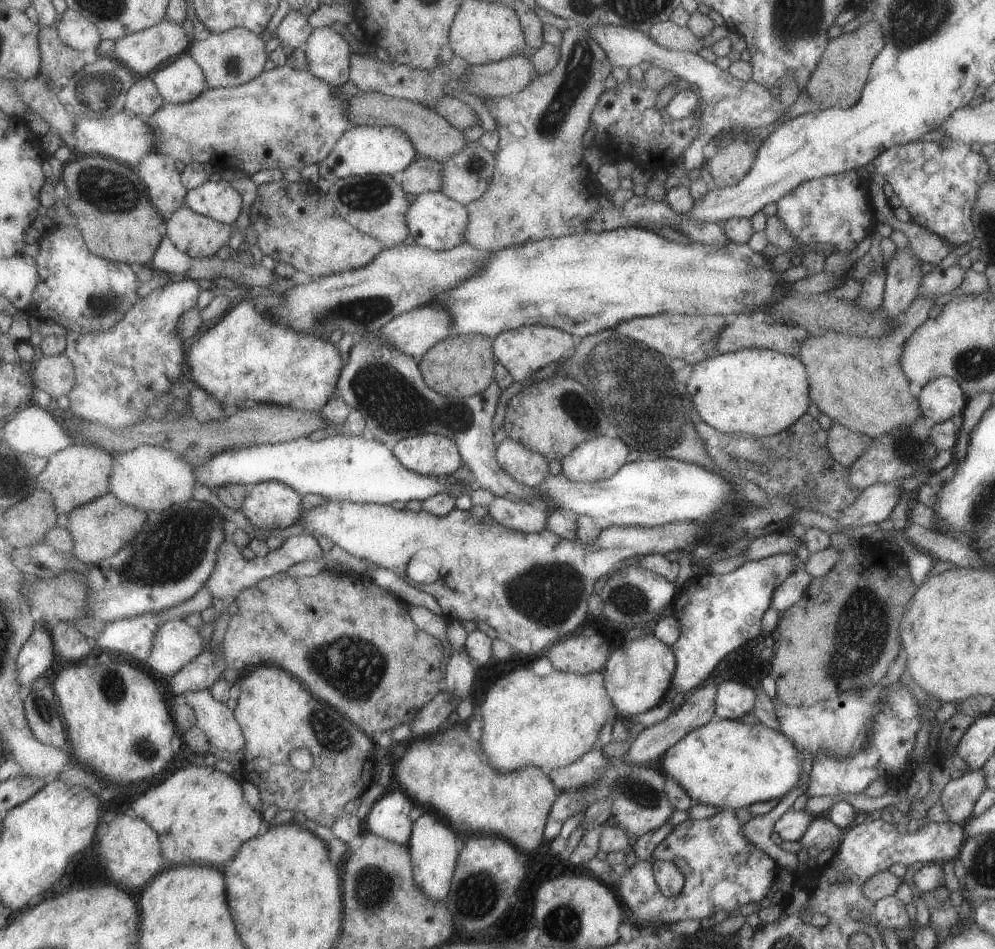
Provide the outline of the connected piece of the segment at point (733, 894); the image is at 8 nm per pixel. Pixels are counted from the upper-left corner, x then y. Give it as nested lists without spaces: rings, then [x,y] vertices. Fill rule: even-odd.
[[[723,808],[718,811],[711,811],[709,818],[703,820],[699,818],[688,818],[685,819],[685,821],[673,826],[671,832],[669,832],[669,834],[663,838],[657,846],[655,846],[651,858],[648,861],[637,861],[634,866],[629,868],[622,866],[619,869],[619,874],[619,881],[616,884],[613,884],[613,887],[615,888],[615,891],[618,892],[618,895],[621,895],[622,902],[625,903],[630,908],[631,912],[633,912],[634,916],[636,916],[635,918],[637,918],[637,920],[639,918],[653,918],[657,924],[660,924],[663,927],[668,927],[671,923],[679,922],[679,920],[689,920],[689,918],[701,920],[701,918],[713,916],[713,914],[715,914],[715,912],[719,912],[719,910],[725,910],[725,912],[731,913],[732,911],[737,910],[740,906],[743,906],[743,904],[760,901],[766,894],[769,894],[769,888],[775,881],[777,876],[777,864],[768,854],[765,854],[765,852],[763,852],[759,847],[756,847],[754,843],[749,842],[749,840],[745,838],[742,833],[742,826],[739,824],[739,820],[735,817],[735,811],[733,809]],[[654,860],[673,862],[679,869],[679,872],[682,872],[682,875],[684,876],[684,885],[681,892],[677,894],[677,896],[666,897],[660,893],[653,876],[652,862]]]

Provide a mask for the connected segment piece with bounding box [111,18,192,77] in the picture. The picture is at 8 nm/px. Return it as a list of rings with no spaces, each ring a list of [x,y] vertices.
[[[165,19],[154,27],[136,32],[115,42],[111,54],[122,60],[138,77],[151,76],[163,66],[188,52],[192,44],[184,25]]]

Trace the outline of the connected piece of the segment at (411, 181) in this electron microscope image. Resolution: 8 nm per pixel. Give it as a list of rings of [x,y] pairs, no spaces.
[[[418,157],[403,172],[393,176],[409,194],[417,198],[423,193],[443,190],[443,170],[441,161]]]

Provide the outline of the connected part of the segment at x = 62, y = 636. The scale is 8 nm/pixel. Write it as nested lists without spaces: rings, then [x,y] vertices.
[[[72,621],[57,622],[51,626],[58,657],[63,657],[73,663],[91,658],[94,642]]]

